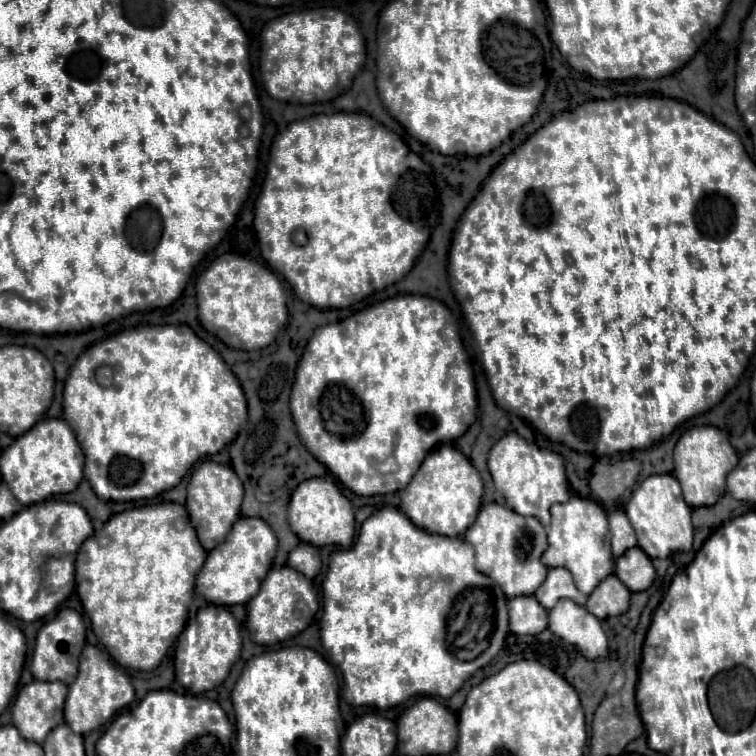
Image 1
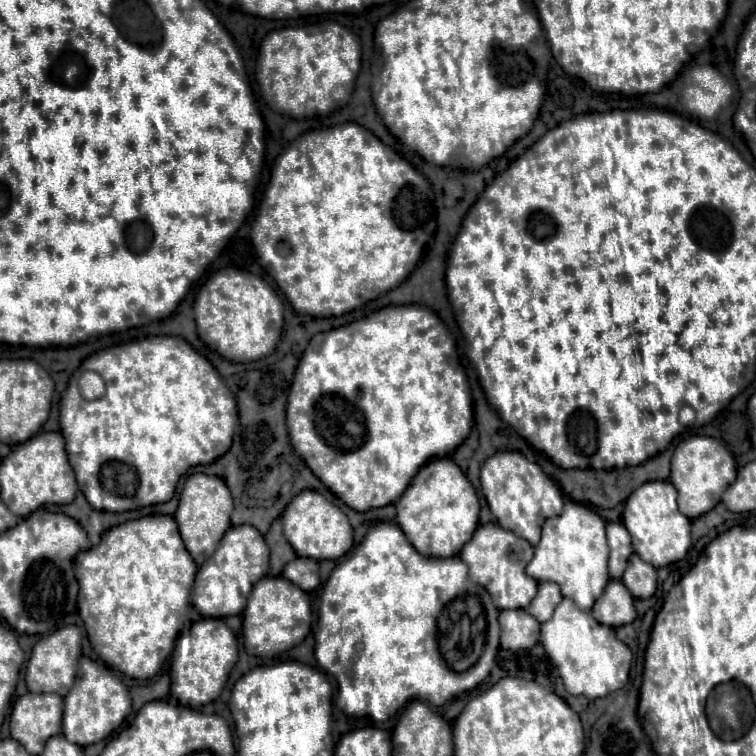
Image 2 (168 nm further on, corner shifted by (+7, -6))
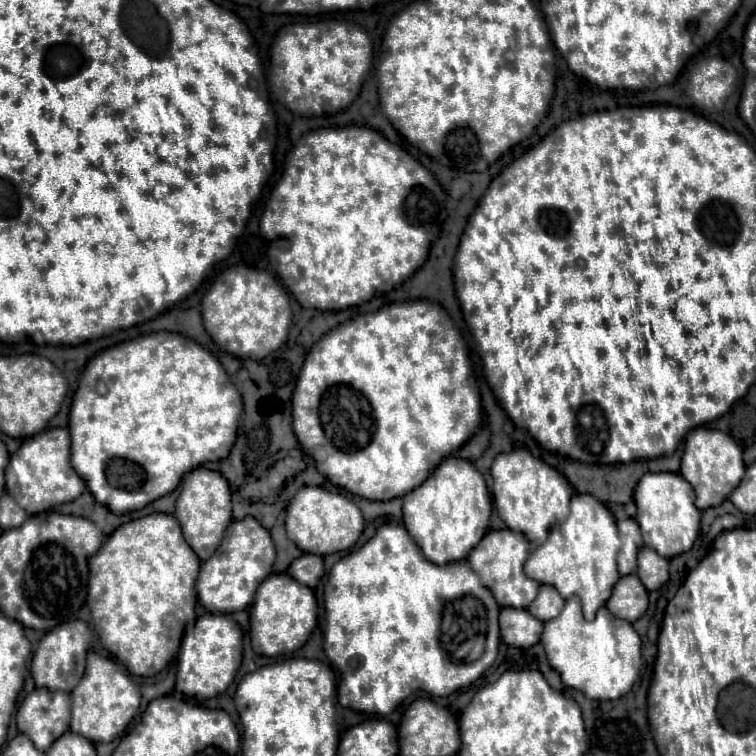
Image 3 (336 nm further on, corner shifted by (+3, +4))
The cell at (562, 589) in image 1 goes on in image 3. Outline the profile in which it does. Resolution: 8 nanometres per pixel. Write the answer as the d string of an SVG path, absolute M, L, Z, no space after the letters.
M542 584L536 600L532 602L532 606L528 606L528 612L546 622L556 618L556 614L560 614L562 608L564 608L564 598L560 596L560 592L550 584Z

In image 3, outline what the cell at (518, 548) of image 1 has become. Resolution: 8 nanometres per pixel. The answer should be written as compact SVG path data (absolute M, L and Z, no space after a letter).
M510 528L488 530L484 534L484 538L478 542L478 546L472 548L472 552L468 554L466 560L472 566L472 570L476 570L476 574L482 578L484 586L488 586L492 590L492 594L500 606L528 608L540 588L540 584L536 580L528 578L522 570L522 566L528 558L528 550L530 550L530 542L526 540L524 534L514 532Z

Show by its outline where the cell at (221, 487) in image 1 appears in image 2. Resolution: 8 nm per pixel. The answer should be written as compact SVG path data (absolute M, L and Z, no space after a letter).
M200 472L188 476L180 494L180 504L174 520L180 528L184 546L188 548L190 556L198 566L202 566L208 560L208 556L212 556L220 538L230 528L230 514L232 514L232 496L228 486L218 476L208 476Z

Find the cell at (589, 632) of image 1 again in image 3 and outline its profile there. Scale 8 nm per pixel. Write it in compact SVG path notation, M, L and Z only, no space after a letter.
M578 596L568 598L564 610L556 618L544 622L540 642L544 646L550 666L560 674L562 682L570 688L584 692L586 698L616 700L630 692L632 684L638 678L642 664L642 640L634 632L632 624L616 618L604 606L596 612L594 620L586 620L582 616Z

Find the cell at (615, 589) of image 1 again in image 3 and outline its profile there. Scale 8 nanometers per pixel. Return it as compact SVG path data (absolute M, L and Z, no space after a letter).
M636 574L622 576L614 590L612 596L606 602L606 608L616 614L618 618L624 618L628 622L638 620L646 608L648 608L648 592L644 590L642 582L636 578Z

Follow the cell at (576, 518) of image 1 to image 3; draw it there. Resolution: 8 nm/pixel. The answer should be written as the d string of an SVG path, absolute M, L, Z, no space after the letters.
M575 494L570 501L566 522L552 528L548 540L528 556L524 572L540 584L556 586L564 598L570 598L572 594L580 596L584 618L594 618L596 610L604 606L608 594L612 594L616 578L620 578L616 568L618 550L620 538L612 512L592 494Z

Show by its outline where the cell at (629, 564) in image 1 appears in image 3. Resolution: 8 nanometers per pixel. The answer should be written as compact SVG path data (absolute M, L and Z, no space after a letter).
M644 546L638 554L636 576L646 586L646 590L658 590L668 580L668 560L660 558L654 550Z

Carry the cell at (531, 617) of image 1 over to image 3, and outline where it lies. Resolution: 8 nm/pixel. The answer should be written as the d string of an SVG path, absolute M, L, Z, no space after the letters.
M502 608L500 612L502 640L510 646L534 646L540 640L542 628L544 624L538 618L534 618L526 608Z

